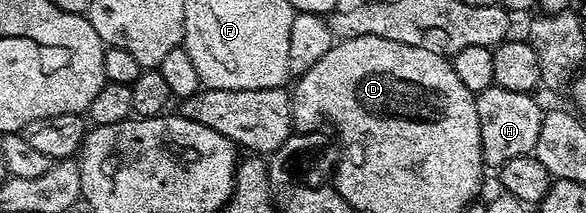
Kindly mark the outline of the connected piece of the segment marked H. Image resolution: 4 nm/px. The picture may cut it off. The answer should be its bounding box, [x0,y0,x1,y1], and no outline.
[476,86,545,169]

